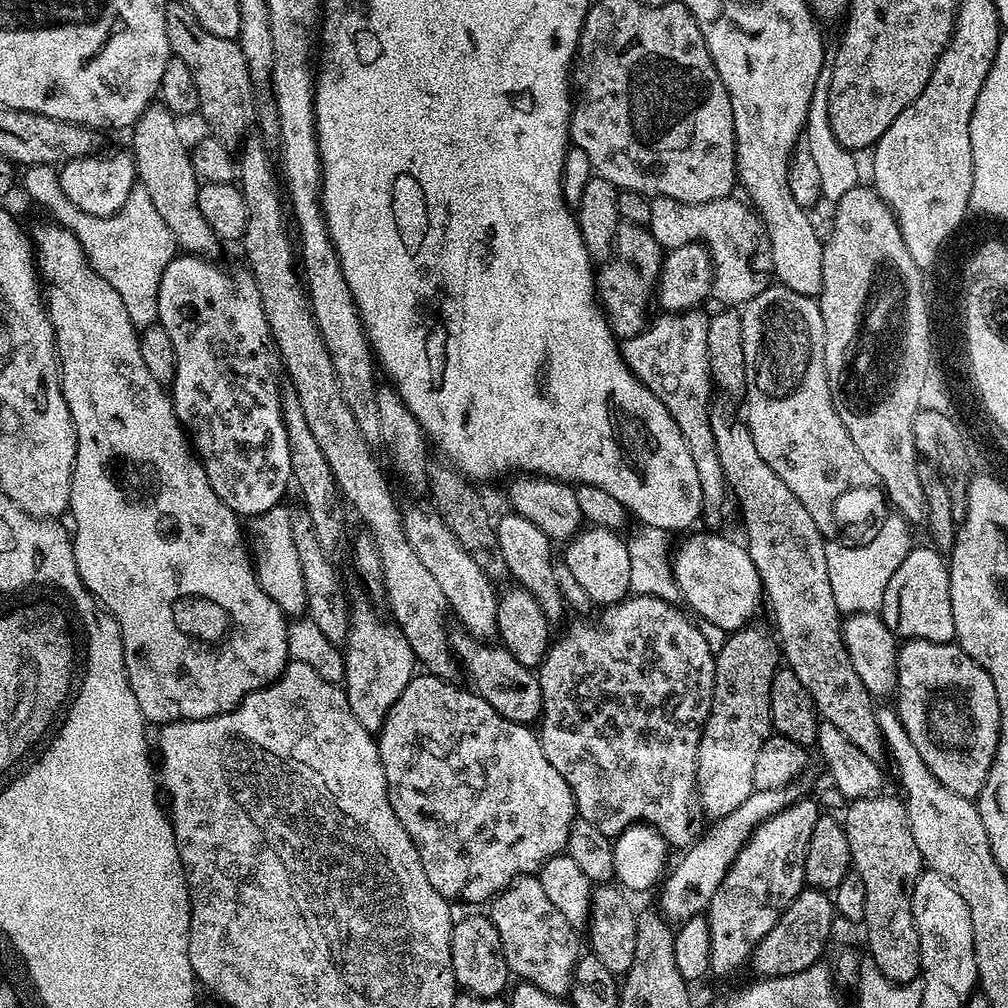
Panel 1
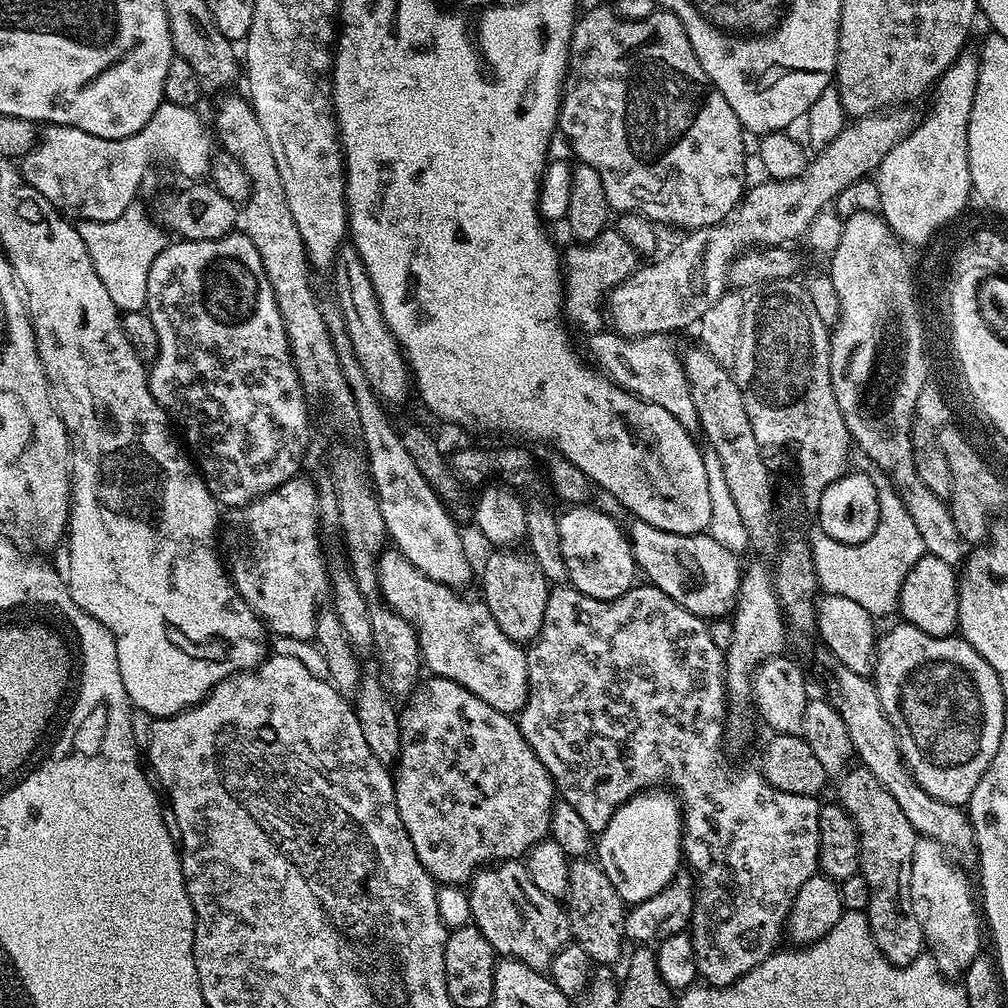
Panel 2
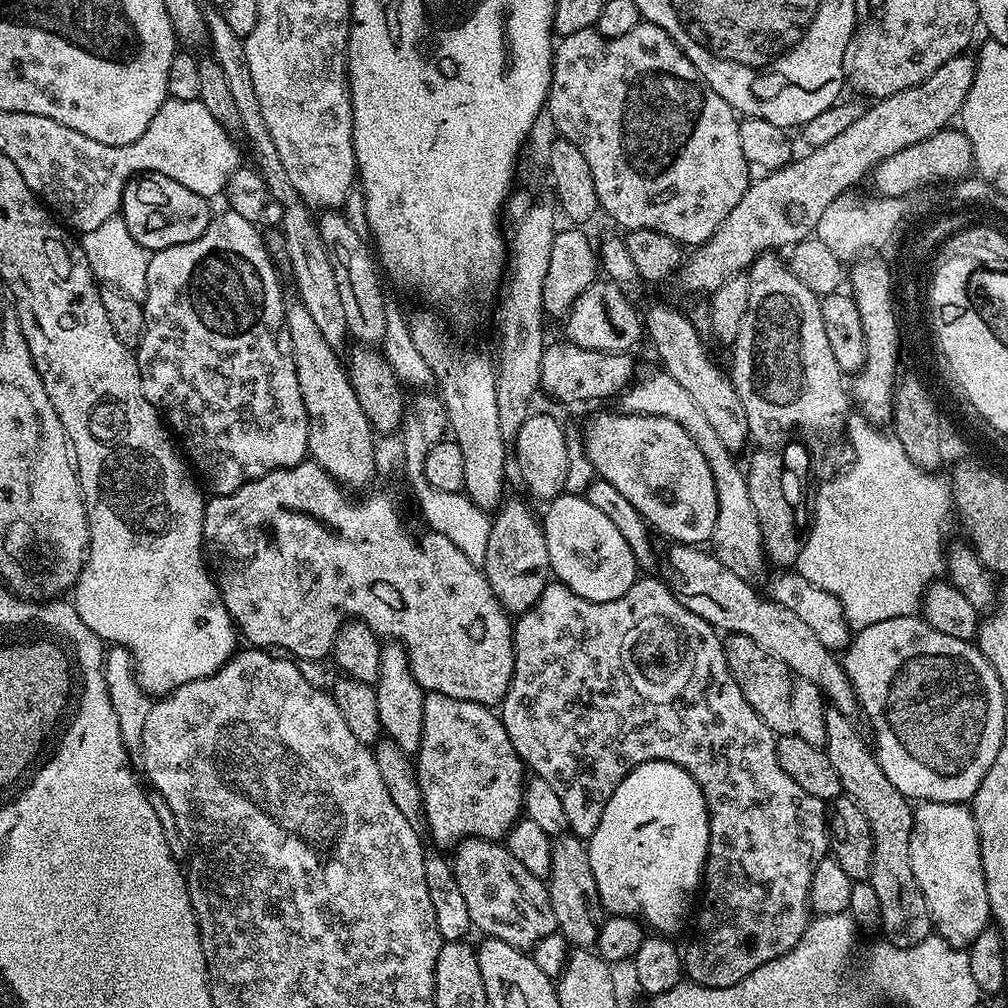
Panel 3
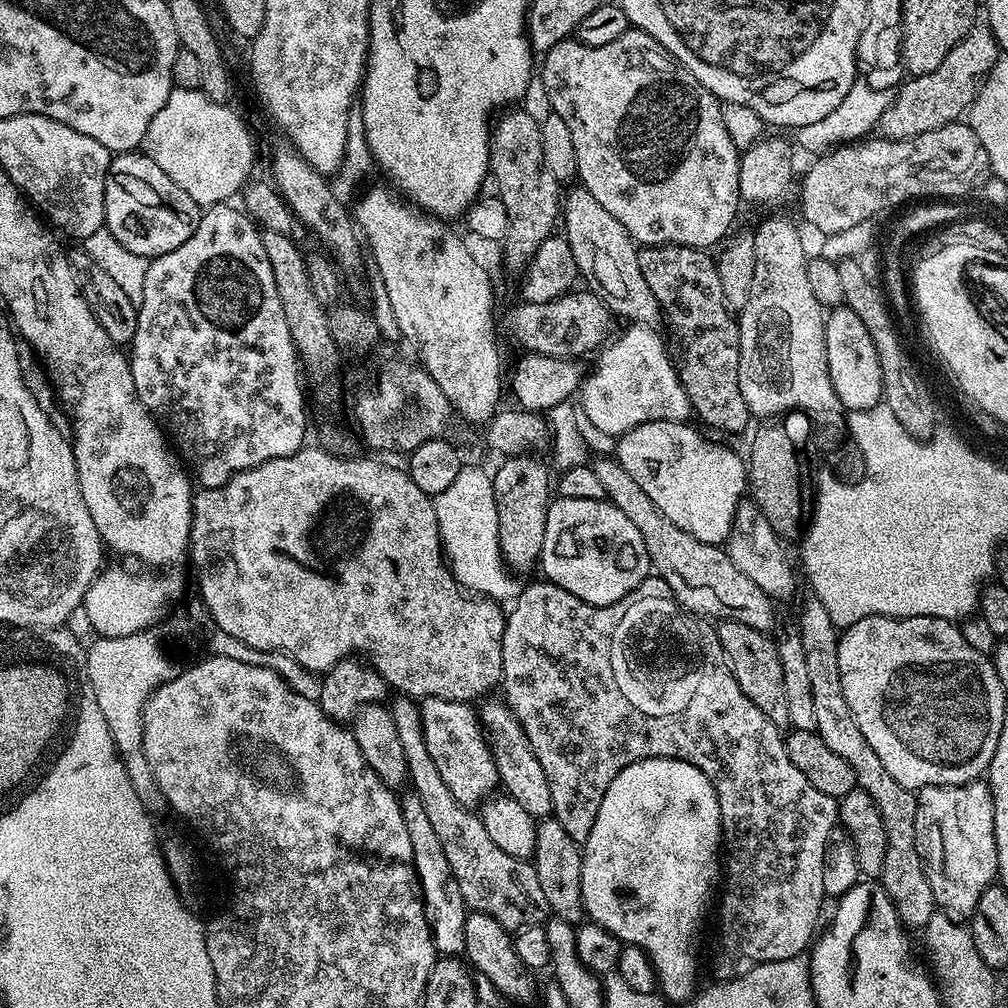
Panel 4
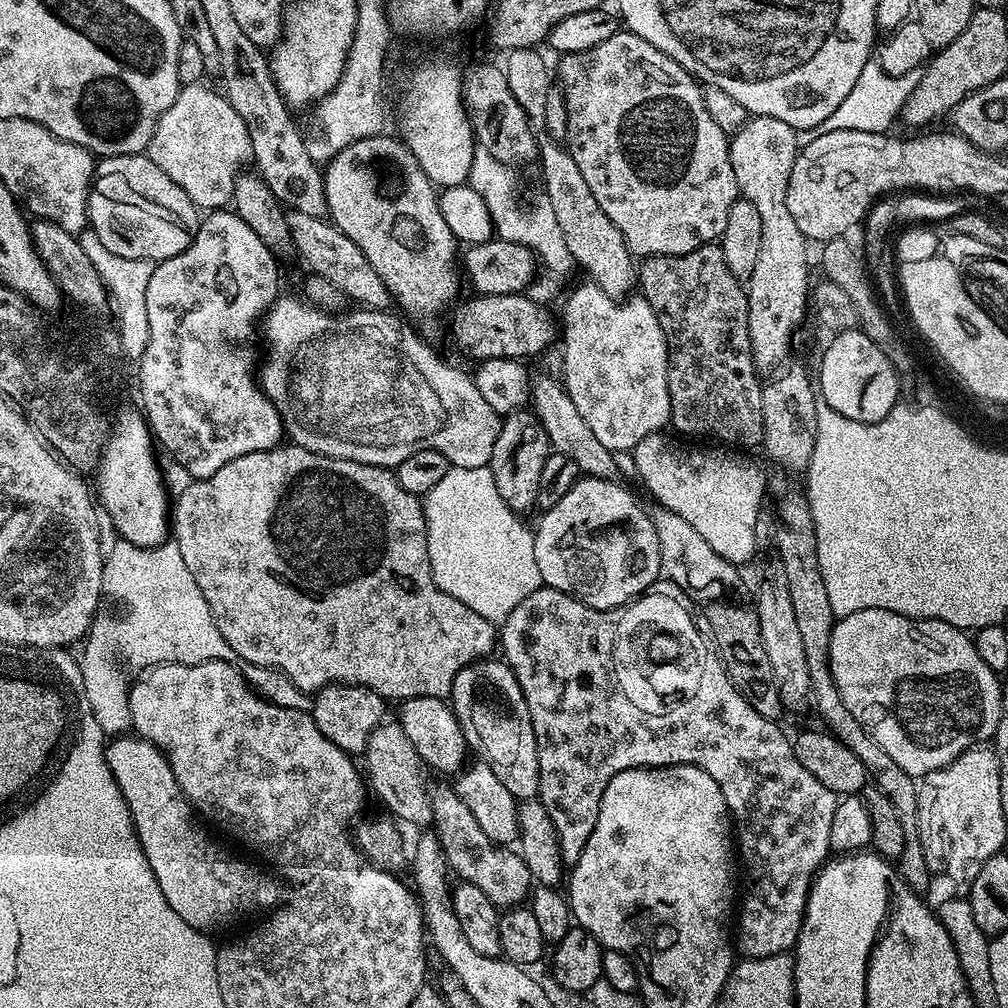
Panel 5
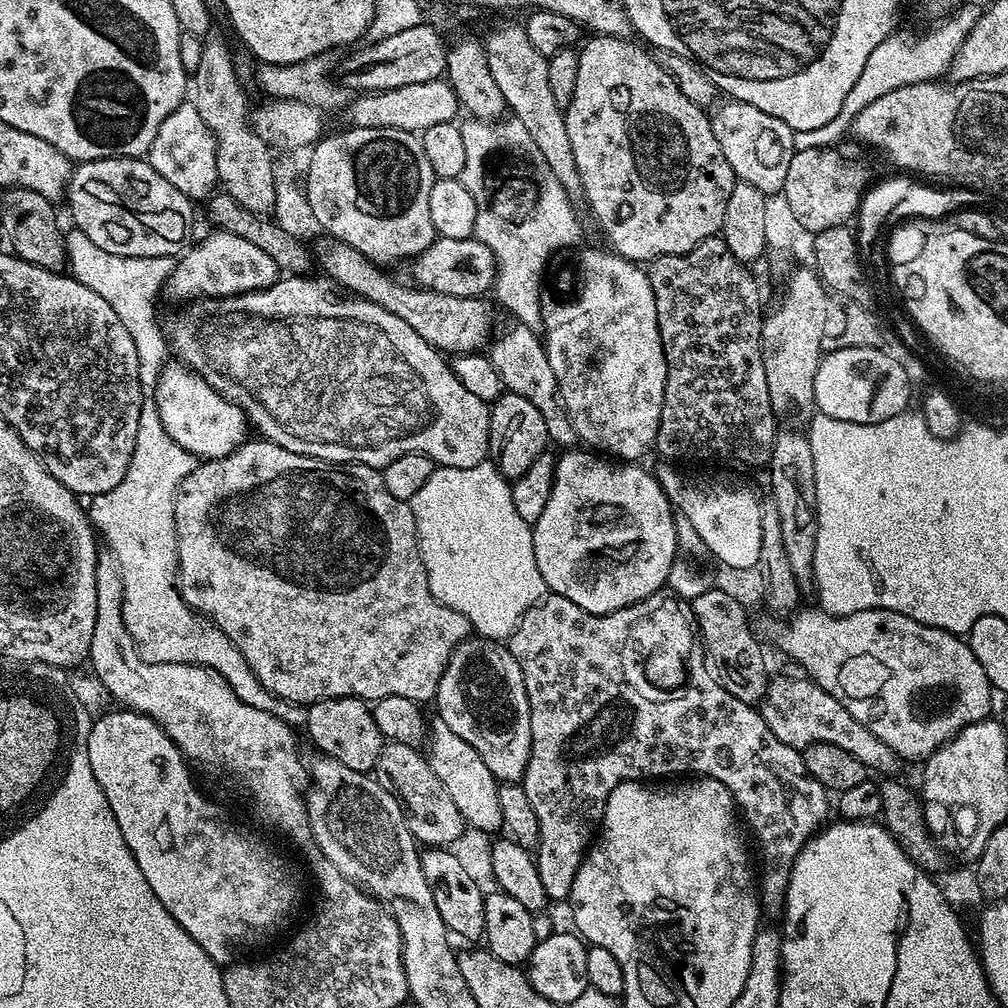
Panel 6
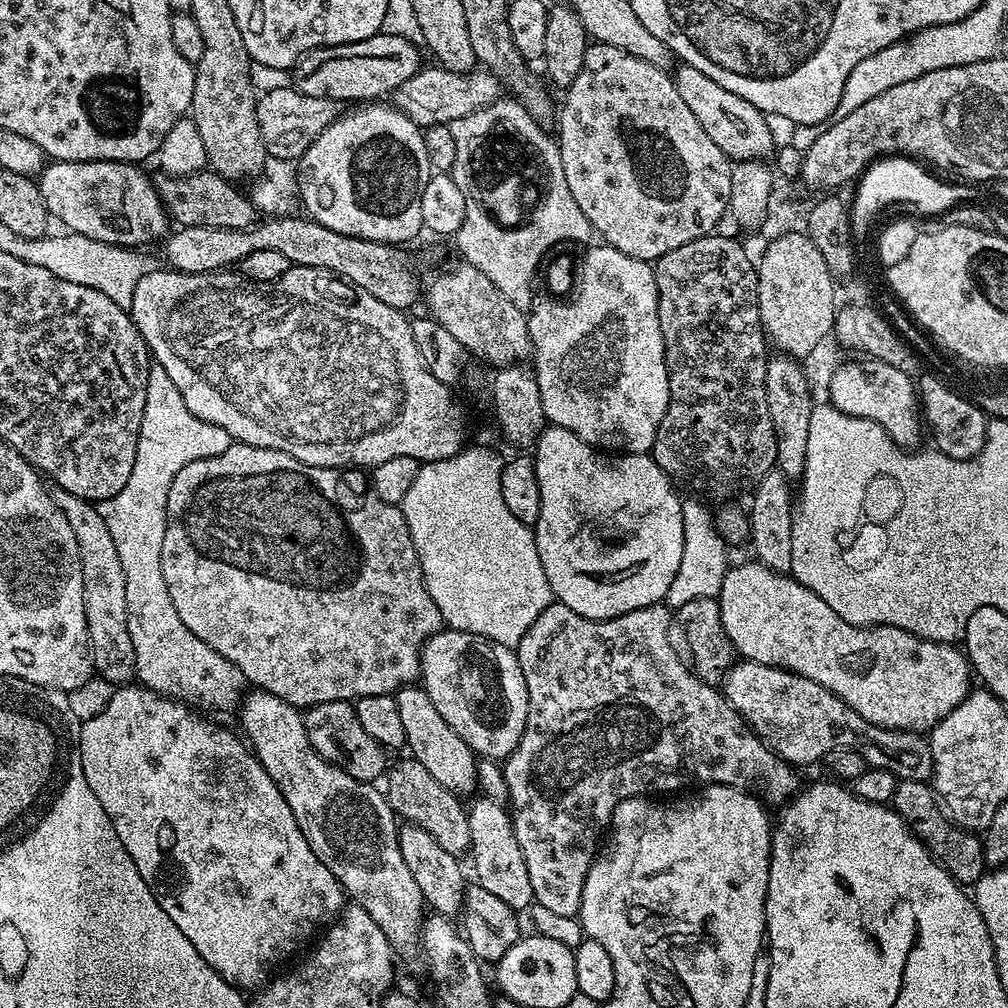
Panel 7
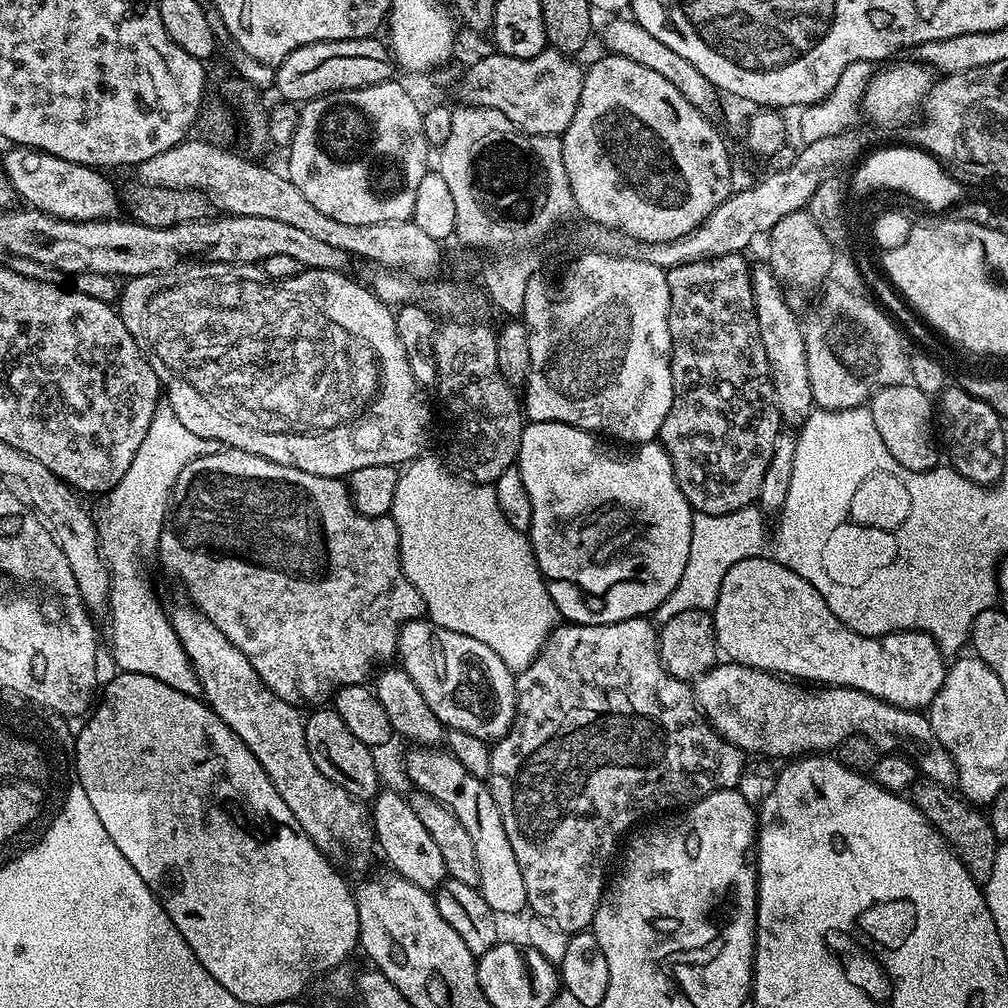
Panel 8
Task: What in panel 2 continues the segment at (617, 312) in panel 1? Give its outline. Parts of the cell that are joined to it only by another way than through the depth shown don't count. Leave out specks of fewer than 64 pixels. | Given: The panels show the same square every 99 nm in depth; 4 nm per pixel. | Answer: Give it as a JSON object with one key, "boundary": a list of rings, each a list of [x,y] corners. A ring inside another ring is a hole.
{"boundary":[[[605,230],[598,238],[571,245],[569,252],[562,256],[564,273],[564,306],[563,315],[572,320],[596,320],[602,316],[606,297],[613,292],[626,278],[630,278],[638,267],[638,255],[617,230]]]}

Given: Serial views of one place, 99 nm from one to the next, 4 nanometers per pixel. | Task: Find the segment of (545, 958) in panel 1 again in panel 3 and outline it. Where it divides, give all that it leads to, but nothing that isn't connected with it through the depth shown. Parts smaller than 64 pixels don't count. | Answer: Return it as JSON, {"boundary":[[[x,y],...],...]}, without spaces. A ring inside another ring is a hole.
{"boundary":[[[469,836],[455,845],[450,863],[462,890],[462,899],[466,901],[470,922],[477,933],[484,932],[480,934],[510,942],[515,948],[531,950],[543,936],[557,931],[547,883],[530,874],[530,870],[526,870],[526,866],[522,866],[503,843]]]}

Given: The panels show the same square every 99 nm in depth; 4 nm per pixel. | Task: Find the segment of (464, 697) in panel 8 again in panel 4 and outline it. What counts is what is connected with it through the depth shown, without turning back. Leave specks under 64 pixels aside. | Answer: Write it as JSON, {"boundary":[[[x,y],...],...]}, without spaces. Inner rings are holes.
{"boundary":[[[500,698],[492,699],[485,699],[479,705],[478,715],[480,727],[484,729],[488,737],[492,757],[500,775],[499,787],[507,796],[514,798],[514,802],[518,802],[518,806],[522,806],[526,814],[530,814],[533,818],[551,817],[552,799],[550,798],[550,782],[546,782],[546,770],[542,770],[542,762],[538,762],[518,718],[508,709],[507,703]]]}

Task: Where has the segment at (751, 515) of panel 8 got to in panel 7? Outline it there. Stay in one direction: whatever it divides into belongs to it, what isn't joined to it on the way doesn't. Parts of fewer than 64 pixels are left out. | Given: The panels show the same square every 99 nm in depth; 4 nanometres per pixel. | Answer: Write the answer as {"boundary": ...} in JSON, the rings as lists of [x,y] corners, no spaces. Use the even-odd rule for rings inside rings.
{"boundary":[[[685,499],[682,503],[682,562],[678,562],[678,574],[674,582],[670,582],[666,597],[667,607],[672,610],[686,606],[686,602],[694,598],[711,600],[719,597],[724,574],[730,567],[729,545],[721,536],[713,515],[710,512],[708,514],[699,499],[688,499],[692,500]]]}

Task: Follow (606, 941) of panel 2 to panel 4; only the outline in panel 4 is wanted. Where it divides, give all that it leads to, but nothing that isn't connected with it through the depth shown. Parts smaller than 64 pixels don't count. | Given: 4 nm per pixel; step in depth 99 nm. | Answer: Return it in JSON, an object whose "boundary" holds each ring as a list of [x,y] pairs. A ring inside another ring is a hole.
{"boundary":[[[544,818],[537,823],[534,842],[534,867],[542,894],[546,894],[548,911],[557,920],[565,920],[576,926],[585,919],[582,902],[582,848],[555,818]]]}

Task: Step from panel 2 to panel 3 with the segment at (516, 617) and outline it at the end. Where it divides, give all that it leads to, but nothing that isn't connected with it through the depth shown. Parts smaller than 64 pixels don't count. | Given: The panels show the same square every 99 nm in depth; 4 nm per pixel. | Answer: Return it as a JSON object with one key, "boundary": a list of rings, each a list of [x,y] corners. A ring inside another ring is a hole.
{"boundary":[[[505,499],[495,513],[490,526],[490,538],[486,538],[482,571],[490,582],[490,590],[494,590],[498,602],[509,614],[530,610],[534,602],[542,598],[542,590],[546,590],[552,576],[550,554],[541,517],[532,513],[526,501]]]}

